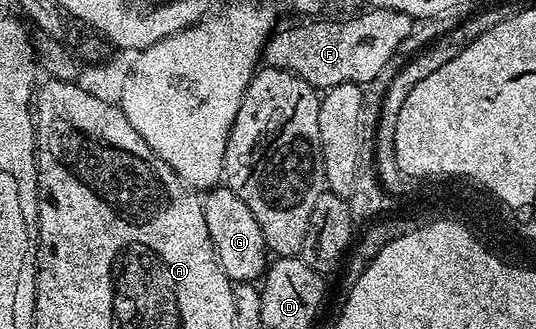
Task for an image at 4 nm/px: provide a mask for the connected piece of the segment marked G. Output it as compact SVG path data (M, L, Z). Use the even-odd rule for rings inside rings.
M218 184L201 198L203 220L207 220L207 232L211 236L211 244L215 248L215 256L230 282L256 283L267 269L267 251L263 240L263 228L255 216L251 216L251 208L235 196L228 186Z

